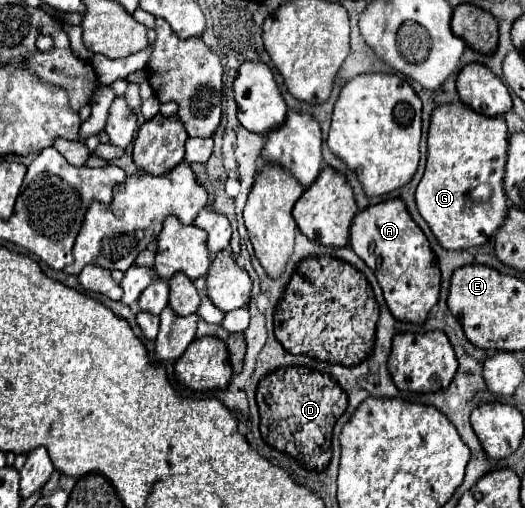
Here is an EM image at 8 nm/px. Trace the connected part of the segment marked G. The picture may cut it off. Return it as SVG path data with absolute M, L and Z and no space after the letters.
M438 105L430 117L428 163L416 189L420 215L428 221L444 249L468 249L486 243L508 213L504 193L504 165L508 129L504 117L482 117L468 105Z

